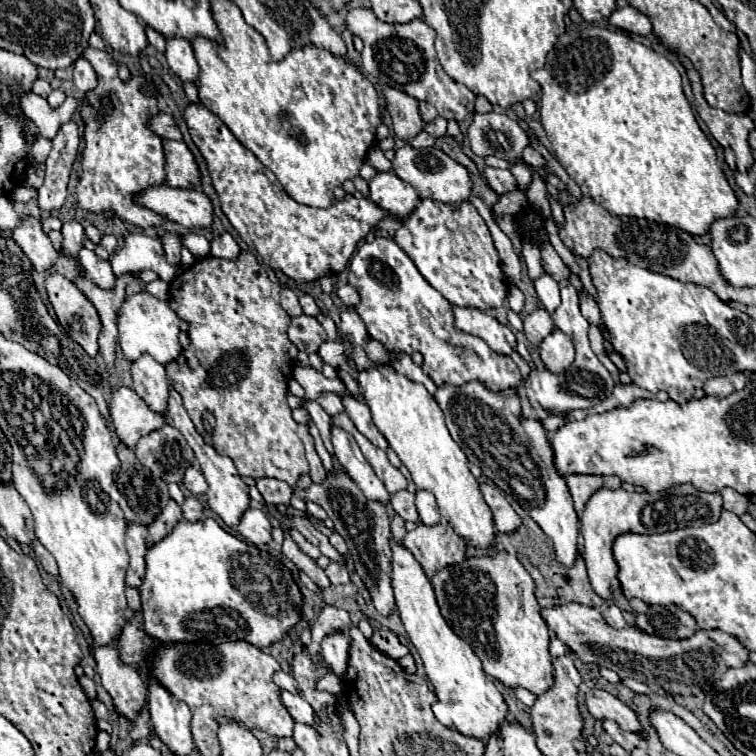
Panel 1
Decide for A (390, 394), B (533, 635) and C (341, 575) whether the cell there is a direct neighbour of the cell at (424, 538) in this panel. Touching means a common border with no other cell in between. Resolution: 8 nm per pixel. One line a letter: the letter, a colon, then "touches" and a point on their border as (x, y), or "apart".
A: touches (456, 532)
B: touches (447, 565)
C: apart

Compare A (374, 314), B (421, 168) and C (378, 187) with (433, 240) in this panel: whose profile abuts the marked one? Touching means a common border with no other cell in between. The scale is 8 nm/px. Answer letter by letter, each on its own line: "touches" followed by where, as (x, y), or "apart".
A: touches (421, 273)
B: touches (443, 202)
C: touches (414, 208)

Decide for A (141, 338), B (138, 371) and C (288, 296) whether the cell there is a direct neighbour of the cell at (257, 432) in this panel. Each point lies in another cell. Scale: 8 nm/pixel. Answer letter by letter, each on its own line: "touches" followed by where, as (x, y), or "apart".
A: touches (174, 309)
B: touches (166, 374)
C: touches (281, 304)

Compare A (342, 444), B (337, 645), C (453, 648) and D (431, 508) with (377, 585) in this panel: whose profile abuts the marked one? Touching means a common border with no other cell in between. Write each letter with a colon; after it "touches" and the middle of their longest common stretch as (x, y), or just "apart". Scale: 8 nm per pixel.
A: touches (359, 487)
B: apart
C: touches (390, 574)
D: apart

